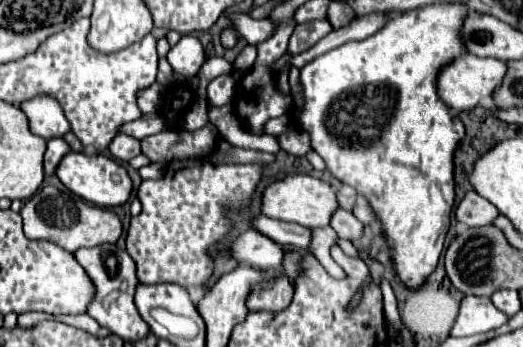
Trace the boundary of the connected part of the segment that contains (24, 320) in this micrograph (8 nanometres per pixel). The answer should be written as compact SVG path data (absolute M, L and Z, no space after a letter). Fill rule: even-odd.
M25 312L25 314L19 316L17 322L19 322L19 326L27 326L27 328L31 328L31 326L43 322L43 320L53 320L53 318L55 318L55 316L45 314L45 312Z

